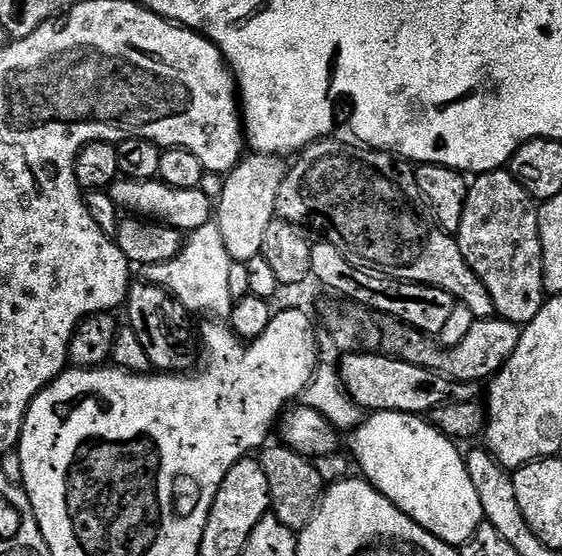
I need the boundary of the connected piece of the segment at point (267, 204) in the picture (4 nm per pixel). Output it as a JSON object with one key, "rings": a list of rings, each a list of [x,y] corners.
{"rings":[[[249,155],[223,177],[224,188],[214,204],[214,222],[222,232],[229,256],[237,264],[247,264],[262,250],[262,241],[272,220],[277,219],[276,203],[286,164],[278,156]]]}

